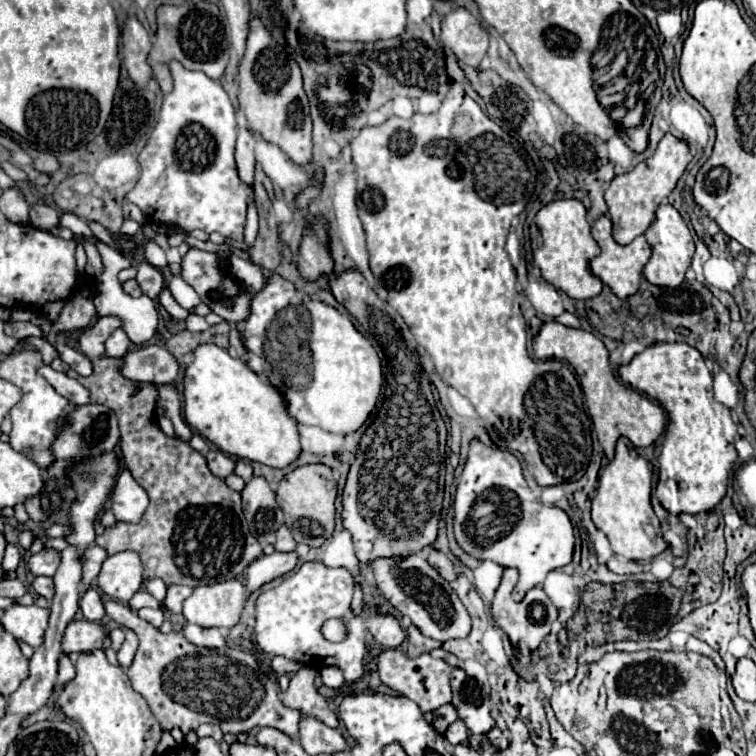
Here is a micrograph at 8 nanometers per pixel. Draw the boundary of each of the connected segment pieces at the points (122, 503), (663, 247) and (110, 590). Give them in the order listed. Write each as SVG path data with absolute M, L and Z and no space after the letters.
M122 470L112 496L112 512L118 522L138 522L142 514L148 508L148 496L144 488L138 486L138 482L128 474L128 470Z
M662 202L656 210L656 218L650 224L650 228L644 232L648 244L652 246L652 256L648 260L648 264L644 266L644 276L648 282L656 284L656 286L680 286L680 282L684 280L686 270L690 268L690 260L694 256L694 240L692 234L686 226L686 222L682 220L682 216L678 214L678 210L668 204Z
M120 552L108 556L98 574L98 588L116 598L118 602L128 602L142 588L142 564L136 552Z

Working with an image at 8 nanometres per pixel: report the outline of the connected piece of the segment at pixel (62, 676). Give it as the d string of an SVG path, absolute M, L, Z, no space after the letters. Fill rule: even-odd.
M62 656L60 658L60 666L58 666L58 684L66 684L68 680L72 680L74 678L74 666L72 666L72 662L70 662L70 658L68 656Z

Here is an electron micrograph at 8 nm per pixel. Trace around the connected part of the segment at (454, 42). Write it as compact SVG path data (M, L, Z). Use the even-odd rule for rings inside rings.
M462 6L454 8L442 18L440 40L444 48L450 48L460 62L474 68L480 66L480 60L488 50L488 32Z

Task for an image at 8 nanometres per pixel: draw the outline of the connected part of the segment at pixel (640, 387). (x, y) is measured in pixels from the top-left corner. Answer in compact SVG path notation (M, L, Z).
M658 342L648 346L644 352L636 354L634 360L628 366L620 366L618 370L620 378L624 384L632 386L638 392L644 392L646 396L658 400L664 410L668 412L670 424L664 434L664 446L662 454L658 458L658 486L655 489L655 496L658 496L660 504L672 512L672 514L700 514L700 512L710 512L716 508L722 498L726 496L726 486L728 486L728 474L738 458L738 452L734 448L734 442L740 438L738 426L732 420L732 414L726 406L720 406L712 396L712 374L706 368L706 362L702 354L684 342Z

